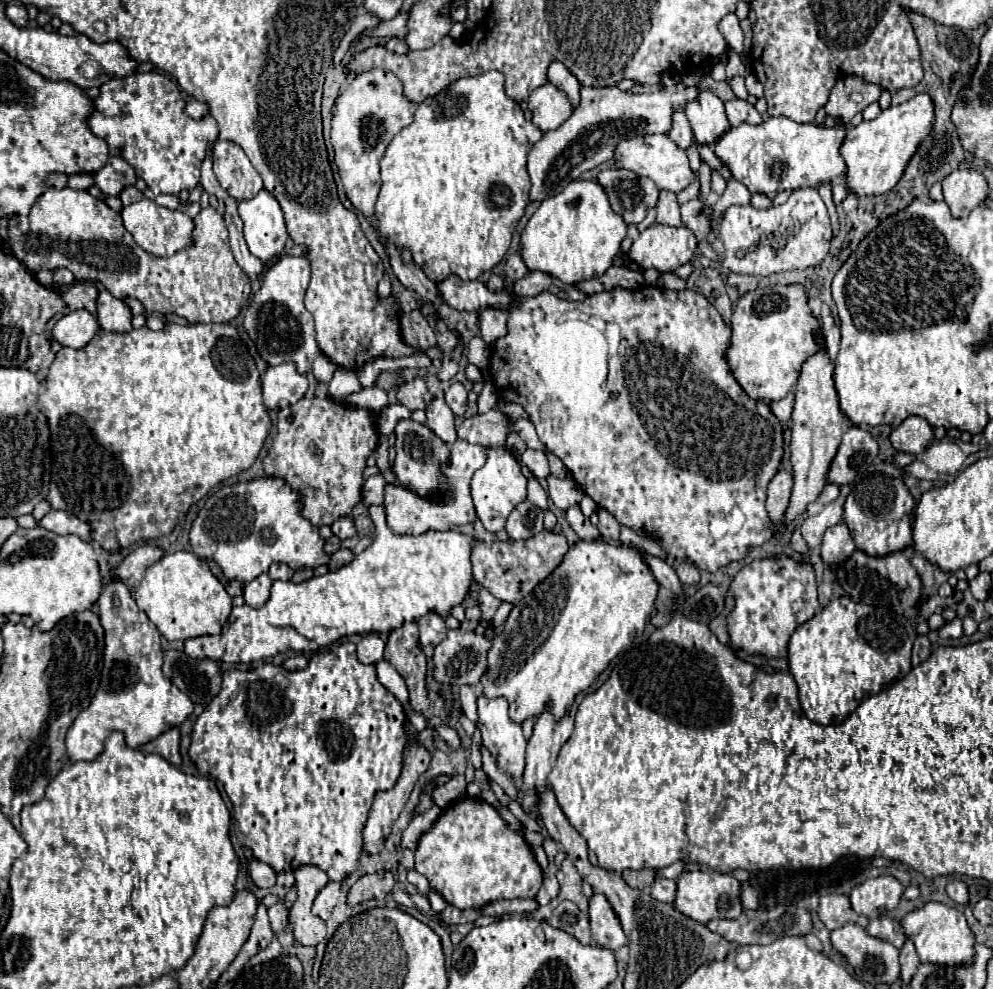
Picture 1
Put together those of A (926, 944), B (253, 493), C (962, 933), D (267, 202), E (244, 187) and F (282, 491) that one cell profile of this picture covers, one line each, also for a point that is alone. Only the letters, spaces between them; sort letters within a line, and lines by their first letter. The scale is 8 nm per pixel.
A C
B F
D
E

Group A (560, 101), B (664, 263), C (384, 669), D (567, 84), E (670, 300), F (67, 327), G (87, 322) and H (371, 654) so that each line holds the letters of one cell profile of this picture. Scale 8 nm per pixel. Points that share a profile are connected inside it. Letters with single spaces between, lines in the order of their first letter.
A
B
C
D
E
F G
H

